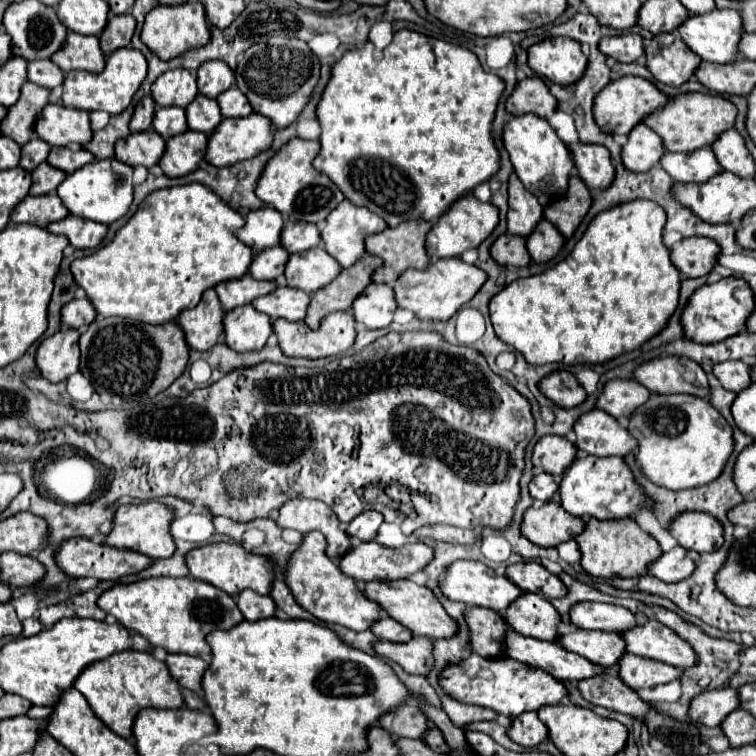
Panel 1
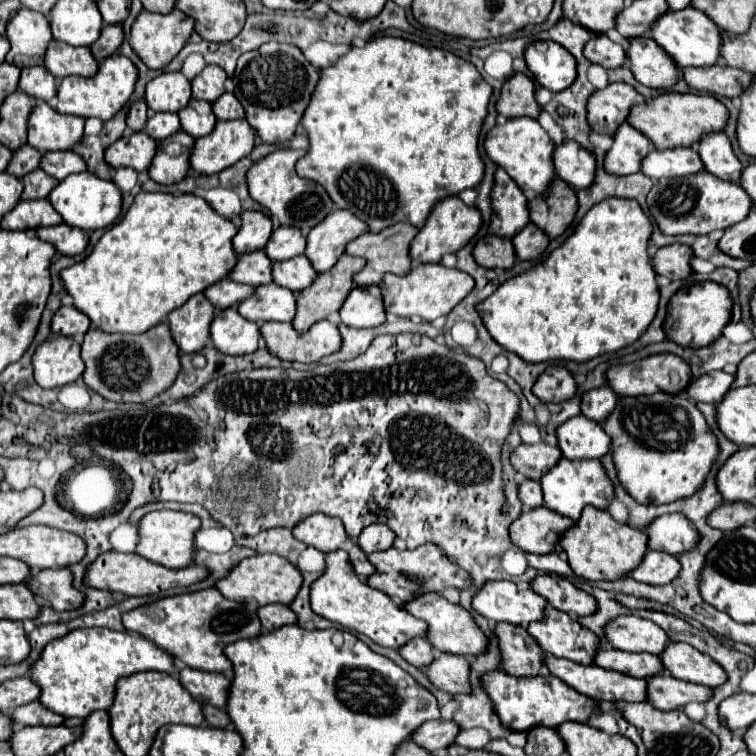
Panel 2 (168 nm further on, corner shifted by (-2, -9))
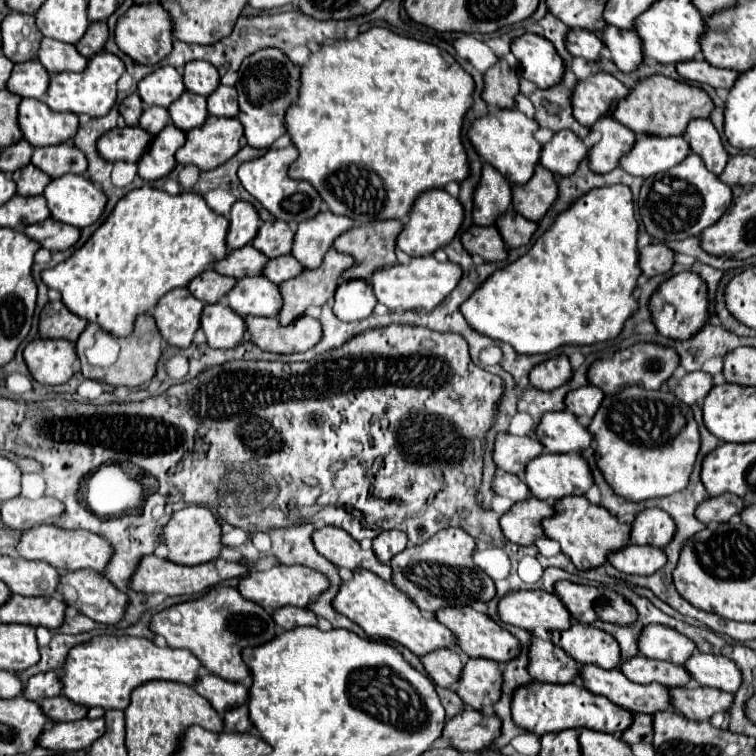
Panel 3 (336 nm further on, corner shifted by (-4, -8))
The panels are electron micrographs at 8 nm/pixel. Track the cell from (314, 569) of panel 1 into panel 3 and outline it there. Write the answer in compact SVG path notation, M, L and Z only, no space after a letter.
M356 568L352 572L352 578L344 580L340 584L338 594L332 600L332 608L340 614L348 616L352 622L356 622L368 638L372 640L394 640L402 646L406 646L416 656L428 654L436 648L454 648L454 636L452 632L440 624L436 618L422 614L406 594L402 594L392 582L386 582L372 574L370 570Z

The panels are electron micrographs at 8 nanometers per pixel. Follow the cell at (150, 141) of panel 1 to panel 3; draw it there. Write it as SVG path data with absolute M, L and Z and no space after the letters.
M140 126L114 128L98 140L98 152L108 162L122 160L136 164L148 150L150 140L152 136L146 134L146 130L142 130Z

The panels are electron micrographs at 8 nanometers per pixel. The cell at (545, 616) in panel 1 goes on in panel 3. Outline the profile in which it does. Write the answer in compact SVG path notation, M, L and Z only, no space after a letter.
M572 622L568 630L550 632L552 642L560 646L578 664L596 664L600 668L616 668L620 662L618 642L604 630L580 622Z

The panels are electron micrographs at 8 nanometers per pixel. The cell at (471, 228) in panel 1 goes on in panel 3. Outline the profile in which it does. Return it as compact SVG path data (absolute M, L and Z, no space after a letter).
M430 190L430 194L422 194L422 198L418 198L418 206L414 206L414 214L410 214L410 220L406 222L404 230L396 240L396 246L400 248L400 250L396 248L398 263L408 263L411 256L430 256L438 248L450 244L458 234L462 222L464 208L458 202L458 198L452 198L446 190Z

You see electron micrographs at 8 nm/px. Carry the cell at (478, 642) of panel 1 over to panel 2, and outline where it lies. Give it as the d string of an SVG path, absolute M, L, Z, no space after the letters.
M498 623L496 635L500 639L502 669L514 677L534 677L540 675L544 667L544 651L528 635L524 627L510 623Z

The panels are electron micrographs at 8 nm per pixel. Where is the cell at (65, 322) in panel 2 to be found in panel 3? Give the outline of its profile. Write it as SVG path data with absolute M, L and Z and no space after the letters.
M50 302L40 314L42 338L66 338L70 342L76 342L86 324L88 322L84 318L70 314L64 302Z

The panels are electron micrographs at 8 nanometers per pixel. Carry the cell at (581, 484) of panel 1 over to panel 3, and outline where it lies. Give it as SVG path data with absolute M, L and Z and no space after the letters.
M544 452L526 466L526 478L524 482L530 486L532 496L540 500L558 502L566 496L582 496L594 486L594 476L590 472L588 462L580 454L550 454Z

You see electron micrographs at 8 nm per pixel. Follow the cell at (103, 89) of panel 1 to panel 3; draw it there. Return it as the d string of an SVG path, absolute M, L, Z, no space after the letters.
M100 52L94 58L90 58L88 68L84 72L60 72L50 76L50 86L46 94L46 104L56 112L74 112L74 114L88 114L88 116L106 116L112 106L116 104L118 96L118 80L126 72L124 62L110 54Z

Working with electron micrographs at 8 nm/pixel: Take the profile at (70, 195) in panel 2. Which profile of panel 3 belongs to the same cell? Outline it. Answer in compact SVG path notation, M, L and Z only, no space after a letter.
M78 174L54 178L46 186L44 198L48 202L52 218L76 228L86 228L98 222L108 202L106 194L96 188L94 182Z

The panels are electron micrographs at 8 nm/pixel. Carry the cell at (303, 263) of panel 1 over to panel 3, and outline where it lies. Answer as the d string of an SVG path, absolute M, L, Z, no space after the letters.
M280 256L280 258L274 258L266 264L266 270L264 270L264 276L270 278L274 284L280 284L284 280L290 280L290 278L296 278L300 272L304 270L304 266L292 256Z

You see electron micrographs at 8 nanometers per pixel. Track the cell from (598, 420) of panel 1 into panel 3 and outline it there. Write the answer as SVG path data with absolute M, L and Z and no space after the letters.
M554 412L544 414L542 422L536 428L540 442L546 452L552 454L568 454L582 452L594 444L590 430L578 422L578 418L570 412Z

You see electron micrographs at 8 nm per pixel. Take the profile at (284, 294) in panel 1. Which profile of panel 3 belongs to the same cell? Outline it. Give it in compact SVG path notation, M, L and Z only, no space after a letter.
M266 276L240 278L238 284L226 294L230 308L244 316L270 316L276 318L282 310L282 294L278 284L270 282Z

